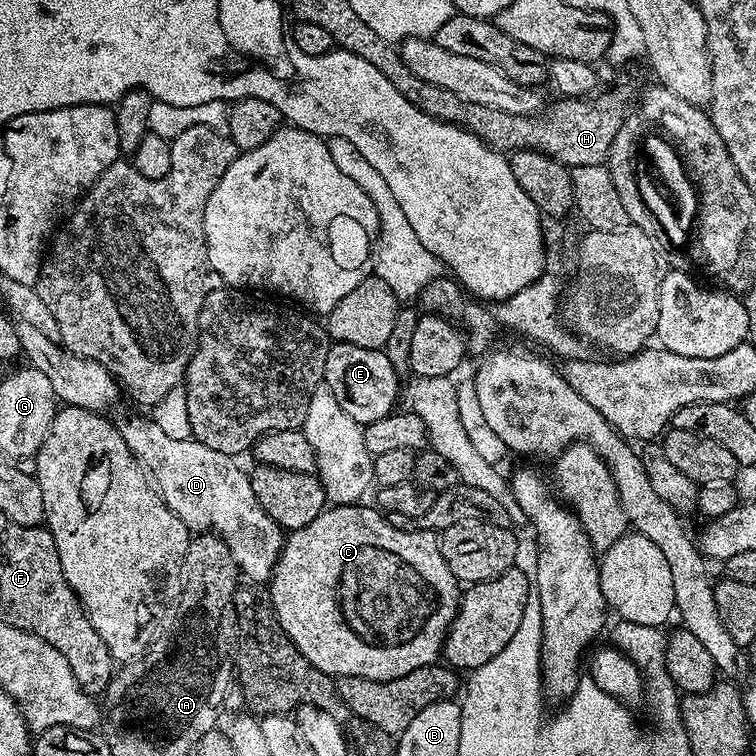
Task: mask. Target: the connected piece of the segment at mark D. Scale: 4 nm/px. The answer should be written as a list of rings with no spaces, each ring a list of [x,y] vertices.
[[[128,416],[124,421],[119,421],[118,427],[126,446],[150,477],[166,506],[174,510],[178,518],[182,518],[189,533],[211,532],[213,536],[220,536],[222,542],[226,542],[230,554],[234,554],[234,562],[241,577],[249,576],[248,580],[252,582],[271,581],[272,569],[276,567],[280,551],[284,549],[286,532],[278,522],[274,522],[274,518],[270,518],[270,514],[266,514],[266,510],[262,510],[258,498],[254,498],[251,475],[247,471],[243,472],[233,457],[218,454],[218,450],[210,450],[210,446],[202,446],[202,442],[191,438],[175,440],[167,437],[151,418],[144,418]]]

